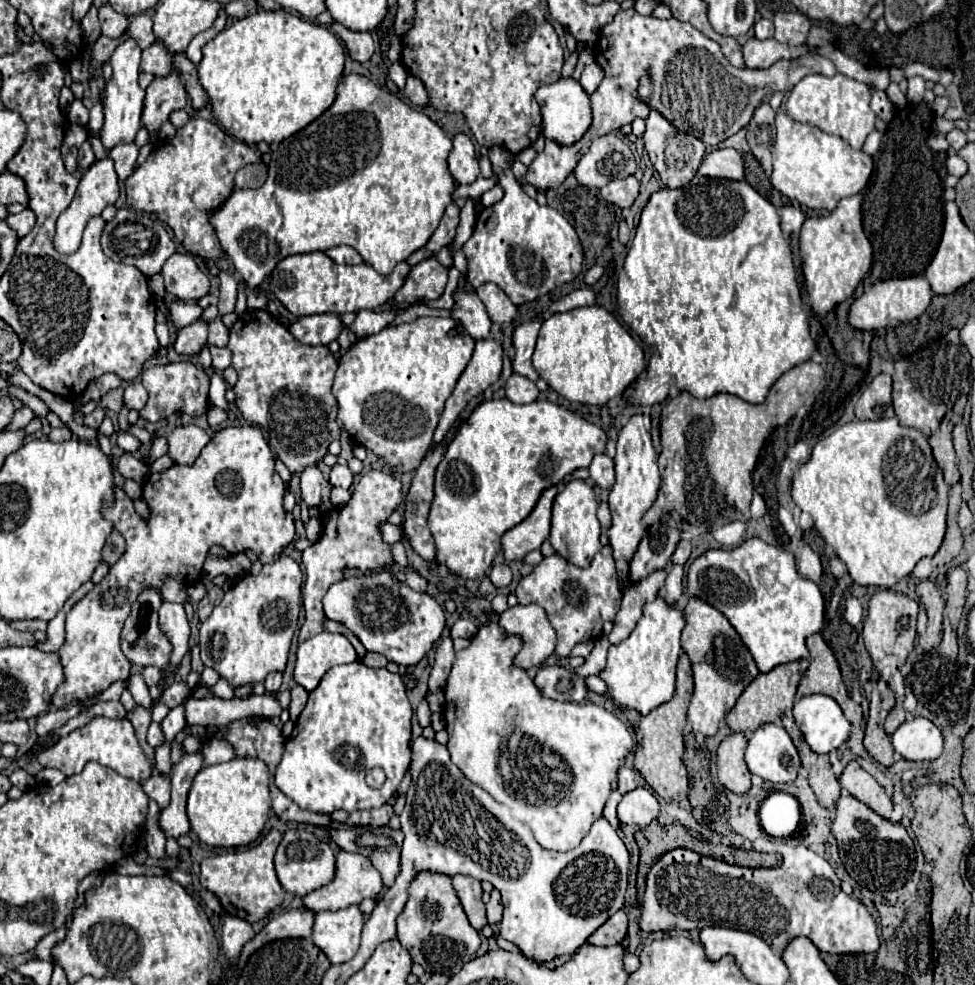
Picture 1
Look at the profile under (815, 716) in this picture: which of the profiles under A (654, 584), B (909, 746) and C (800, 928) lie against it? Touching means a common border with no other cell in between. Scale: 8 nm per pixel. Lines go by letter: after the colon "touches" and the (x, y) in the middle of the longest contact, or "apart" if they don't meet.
A: apart
B: apart
C: apart

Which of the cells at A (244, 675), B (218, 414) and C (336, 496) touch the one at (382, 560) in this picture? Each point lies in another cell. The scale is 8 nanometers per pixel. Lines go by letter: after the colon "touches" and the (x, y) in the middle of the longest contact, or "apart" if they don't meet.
A: touches (302, 582)
B: apart
C: touches (344, 504)

